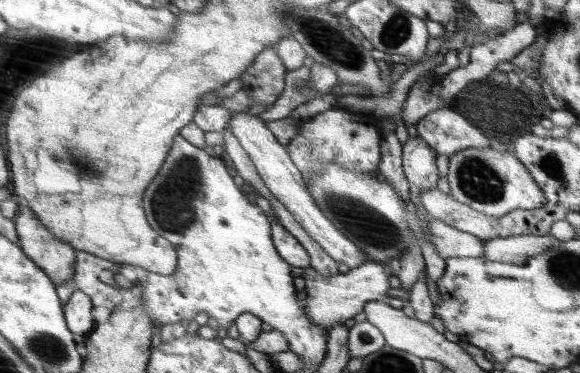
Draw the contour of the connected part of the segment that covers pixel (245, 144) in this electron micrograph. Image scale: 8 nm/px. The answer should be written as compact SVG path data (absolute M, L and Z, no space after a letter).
M246 111L231 112L231 119L227 126L230 126L231 133L239 140L242 148L254 163L257 173L270 192L288 209L288 212L296 219L296 222L335 260L344 263L349 268L356 268L368 262L366 251L356 245L352 239L344 235L334 225L326 214L320 210L318 203L312 198L308 191L307 182L302 172L294 163L294 159L288 152L288 148L282 145L267 124L259 115L250 115Z

